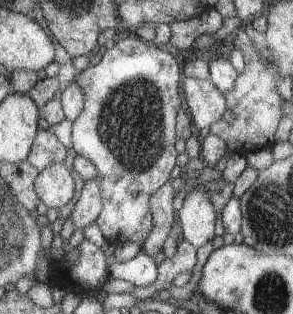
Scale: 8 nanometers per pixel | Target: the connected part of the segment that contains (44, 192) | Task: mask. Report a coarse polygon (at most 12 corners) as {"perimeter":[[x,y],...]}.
{"perimeter":[[53,164],[35,184],[40,201],[60,209],[74,195],[66,167]]}

